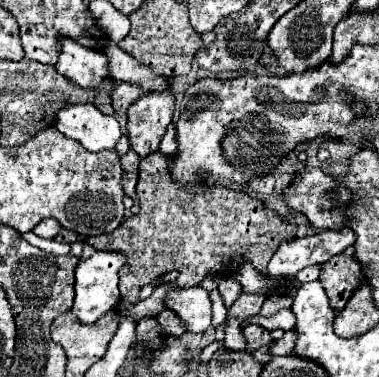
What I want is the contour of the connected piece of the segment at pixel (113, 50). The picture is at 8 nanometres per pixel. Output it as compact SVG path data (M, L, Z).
M106 40L102 52L104 52L106 58L108 58L108 70L110 70L110 76L112 76L112 78L116 78L116 80L120 80L120 82L138 84L138 86L142 86L144 92L164 90L164 88L166 88L168 78L152 74L146 66L138 64L130 54L126 54L124 50L120 50L116 42Z

